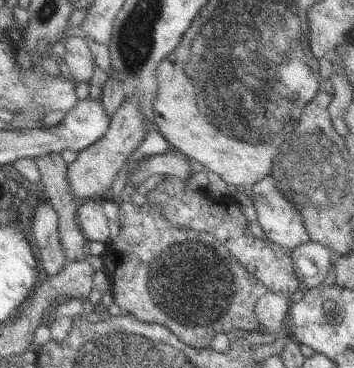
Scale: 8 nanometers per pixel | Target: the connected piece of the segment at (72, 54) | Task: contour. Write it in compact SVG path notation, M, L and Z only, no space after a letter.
M65 36L63 42L65 44L63 59L73 81L88 82L96 64L87 41L81 36Z

